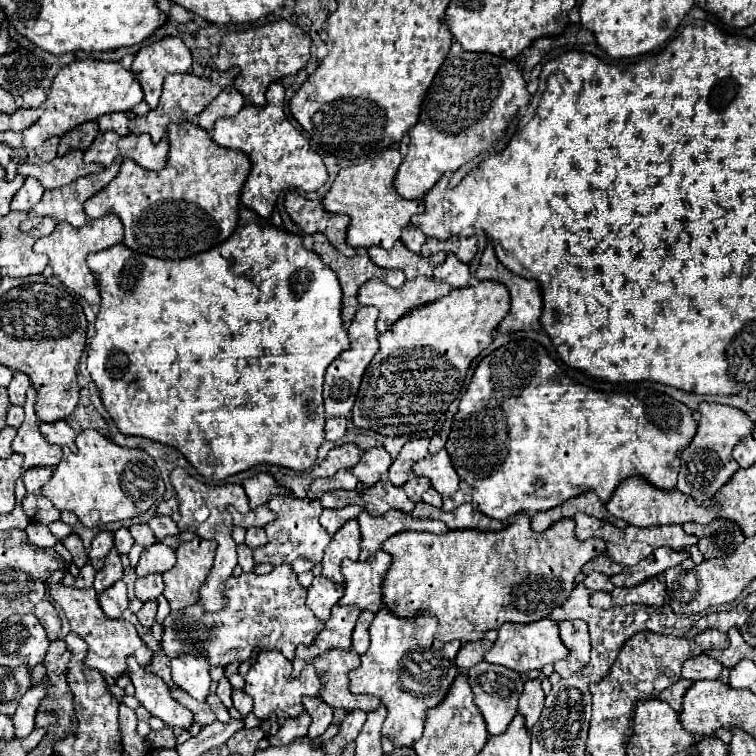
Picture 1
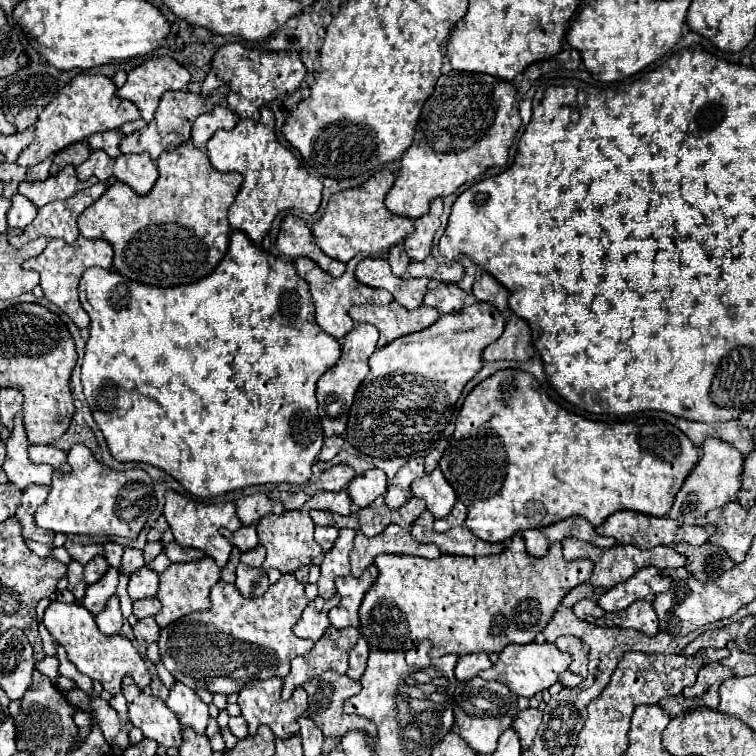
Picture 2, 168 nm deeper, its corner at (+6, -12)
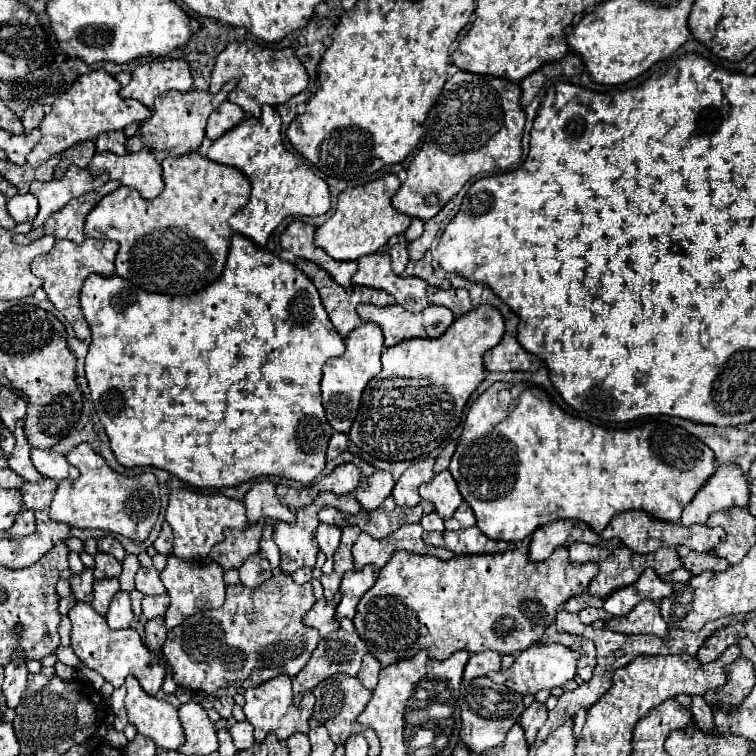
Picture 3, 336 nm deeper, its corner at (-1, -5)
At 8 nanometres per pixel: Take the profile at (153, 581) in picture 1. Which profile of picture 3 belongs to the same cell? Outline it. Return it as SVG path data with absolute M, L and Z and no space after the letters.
M156 595L156 597L144 597L142 599L142 613L152 619L152 617L158 617L158 615L164 615L166 609L170 605L170 599L168 595Z

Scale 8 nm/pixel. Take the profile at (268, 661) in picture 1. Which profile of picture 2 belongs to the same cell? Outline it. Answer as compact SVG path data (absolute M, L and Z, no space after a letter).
M281 678L251 680L251 684L245 684L245 686L241 688L237 704L241 706L241 716L245 718L251 736L257 734L257 728L259 728L261 724L267 724L277 738L287 738L287 736L291 736L291 734L299 734L297 718L307 710L307 694L305 694L303 688L297 688L297 690L293 692L293 696L285 702L285 700L281 700L281 688L283 688L283 680L281 680Z

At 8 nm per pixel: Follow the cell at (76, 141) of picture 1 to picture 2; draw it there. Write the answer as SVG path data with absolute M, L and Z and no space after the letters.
M79 142L79 144L71 144L71 146L67 146L63 152L55 154L55 158L53 158L53 166L51 166L51 174L55 176L55 174L61 172L67 164L71 164L71 166L79 166L79 164L83 164L83 162L89 158L89 154L91 154L91 148L89 148L87 142Z

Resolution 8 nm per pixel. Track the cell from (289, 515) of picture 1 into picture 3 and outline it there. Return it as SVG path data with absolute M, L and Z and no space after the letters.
M312 503L298 509L294 523L276 523L274 521L274 541L280 545L280 569L284 573L294 573L302 567L314 567L318 543L316 543L316 525L320 505Z

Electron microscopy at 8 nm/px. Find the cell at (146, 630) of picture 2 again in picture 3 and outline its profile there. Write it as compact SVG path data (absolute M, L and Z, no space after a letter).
M154 617L154 619L150 619L150 621L146 623L146 637L144 637L148 649L152 649L152 651L160 649L162 643L166 641L166 633L168 633L168 629L166 629L166 625L164 625L164 617Z

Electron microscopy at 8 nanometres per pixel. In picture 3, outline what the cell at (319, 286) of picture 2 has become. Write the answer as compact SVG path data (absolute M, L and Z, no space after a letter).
M300 259L298 269L302 273L308 275L310 281L314 281L320 297L322 297L322 305L334 325L334 329L346 337L352 329L356 329L361 325L361 318L356 313L356 305L360 303L374 303L374 305L392 305L396 303L394 297L390 297L388 293L382 293L380 289L370 289L370 287L360 287L360 285L352 285L350 289L342 289L342 285L338 285L326 271L322 271L318 265L314 265L312 261Z

